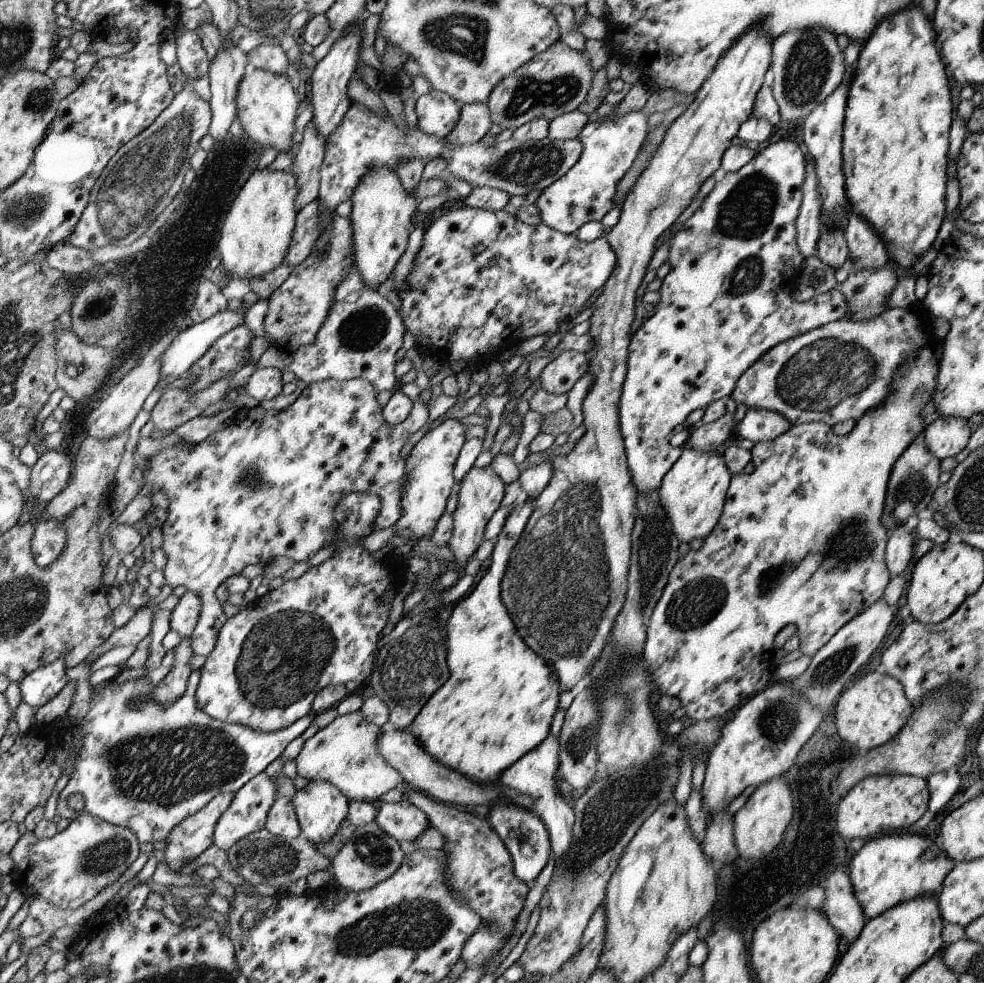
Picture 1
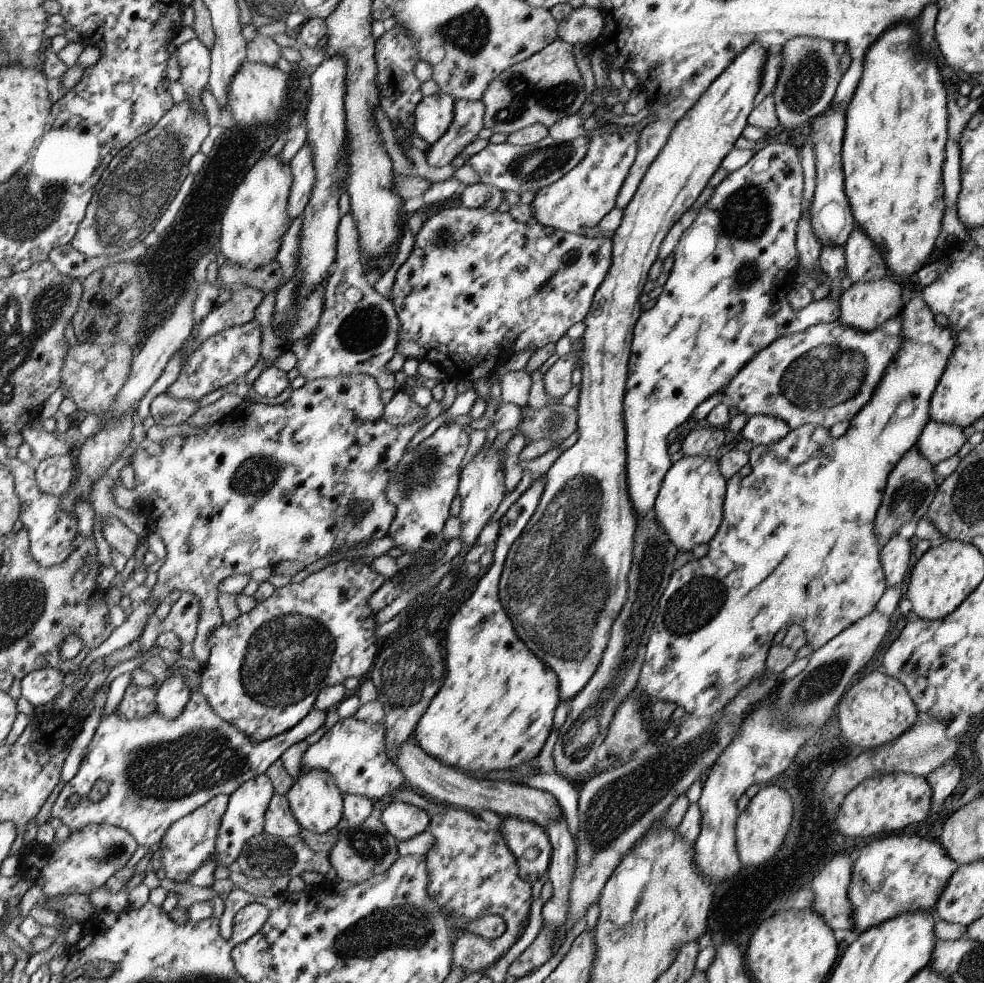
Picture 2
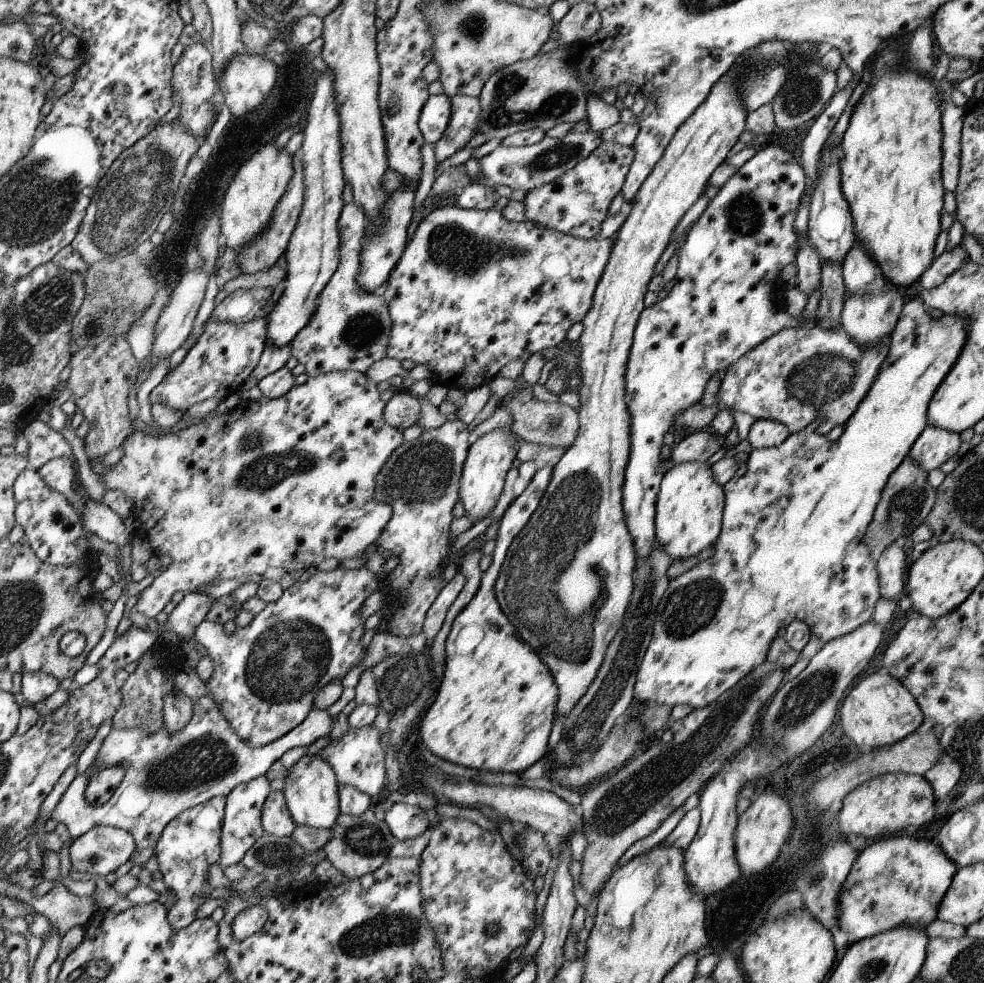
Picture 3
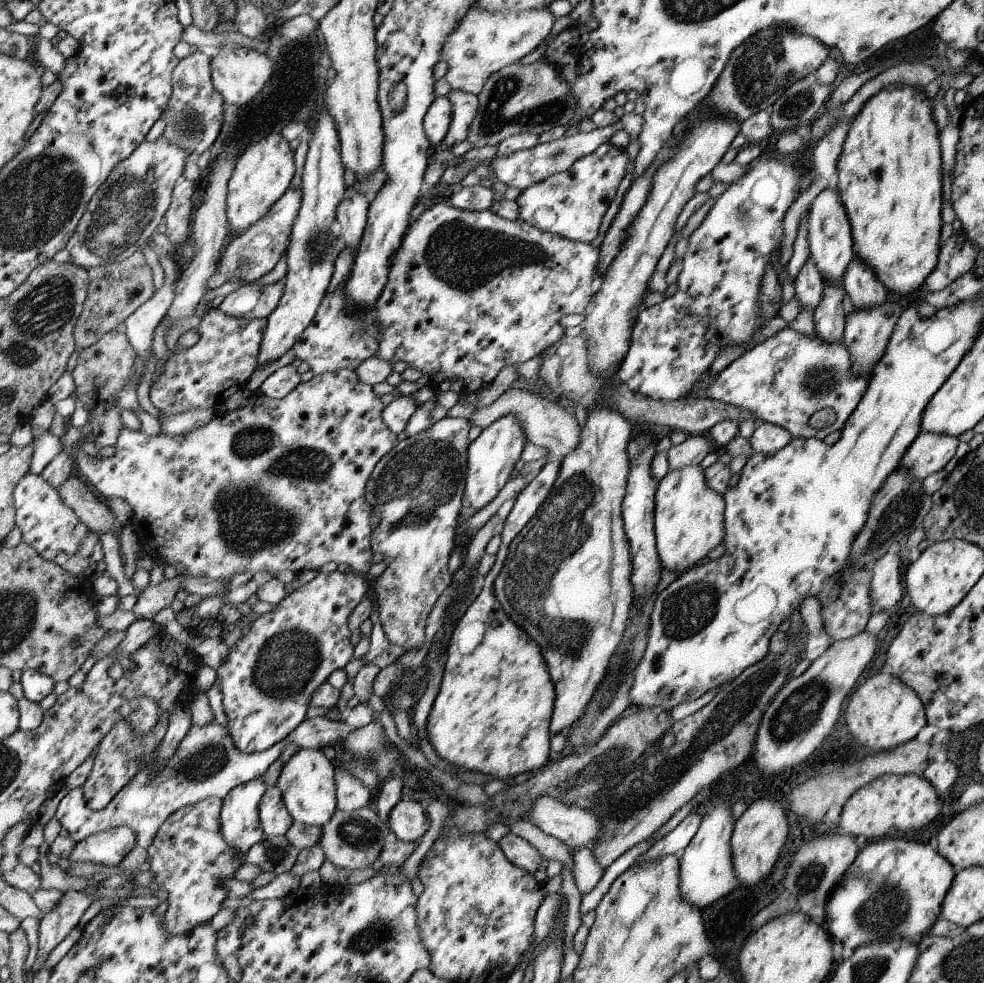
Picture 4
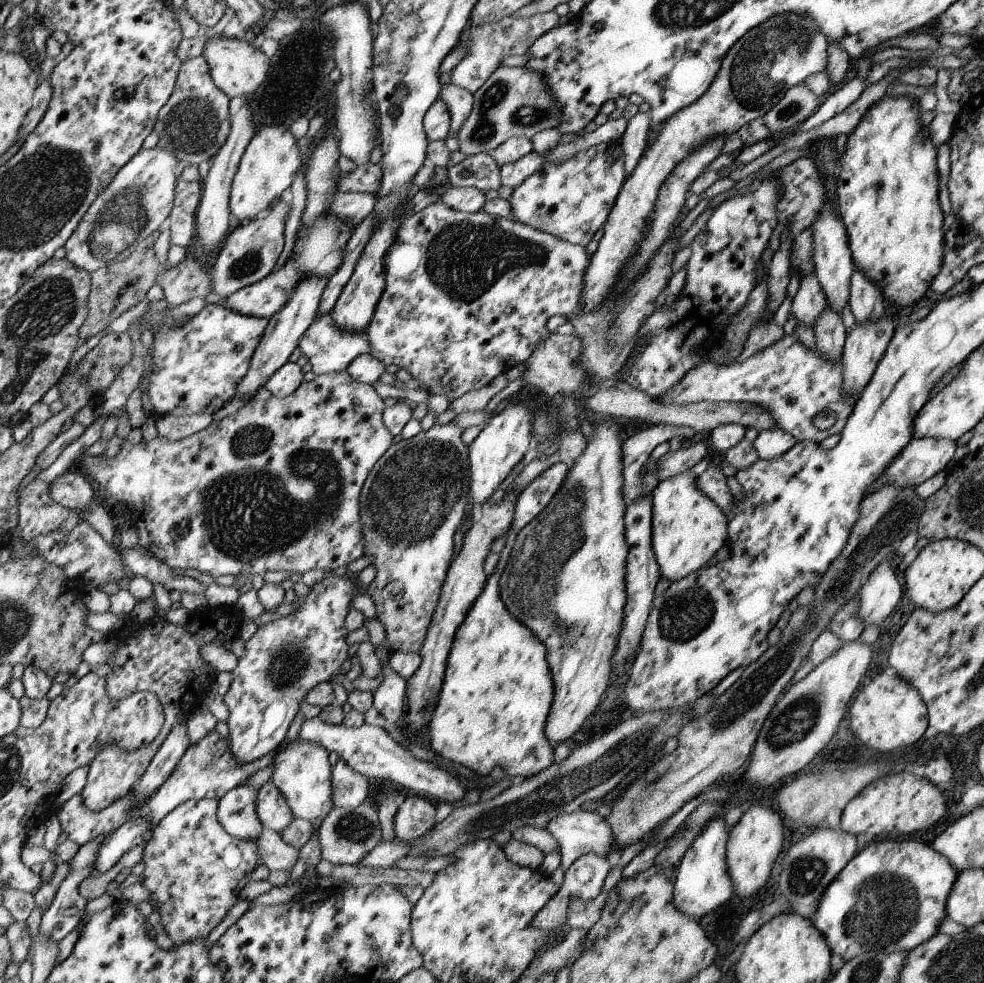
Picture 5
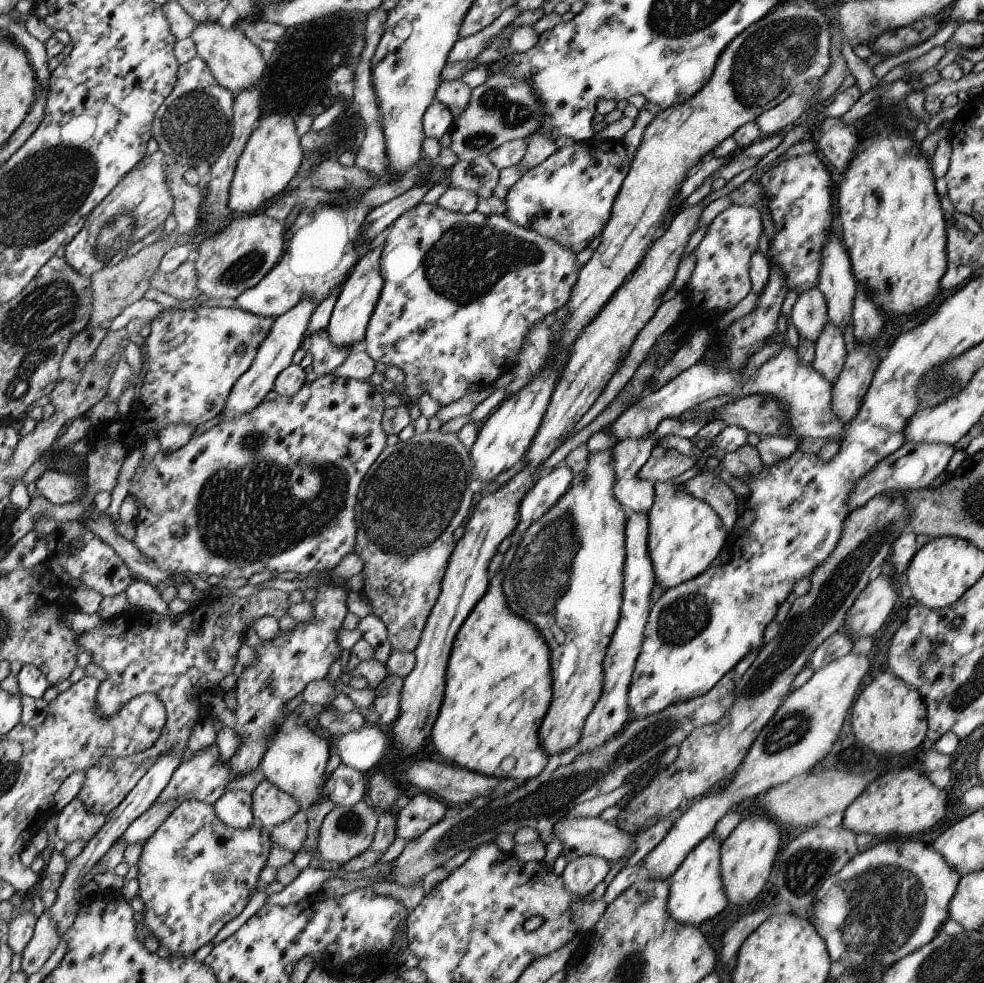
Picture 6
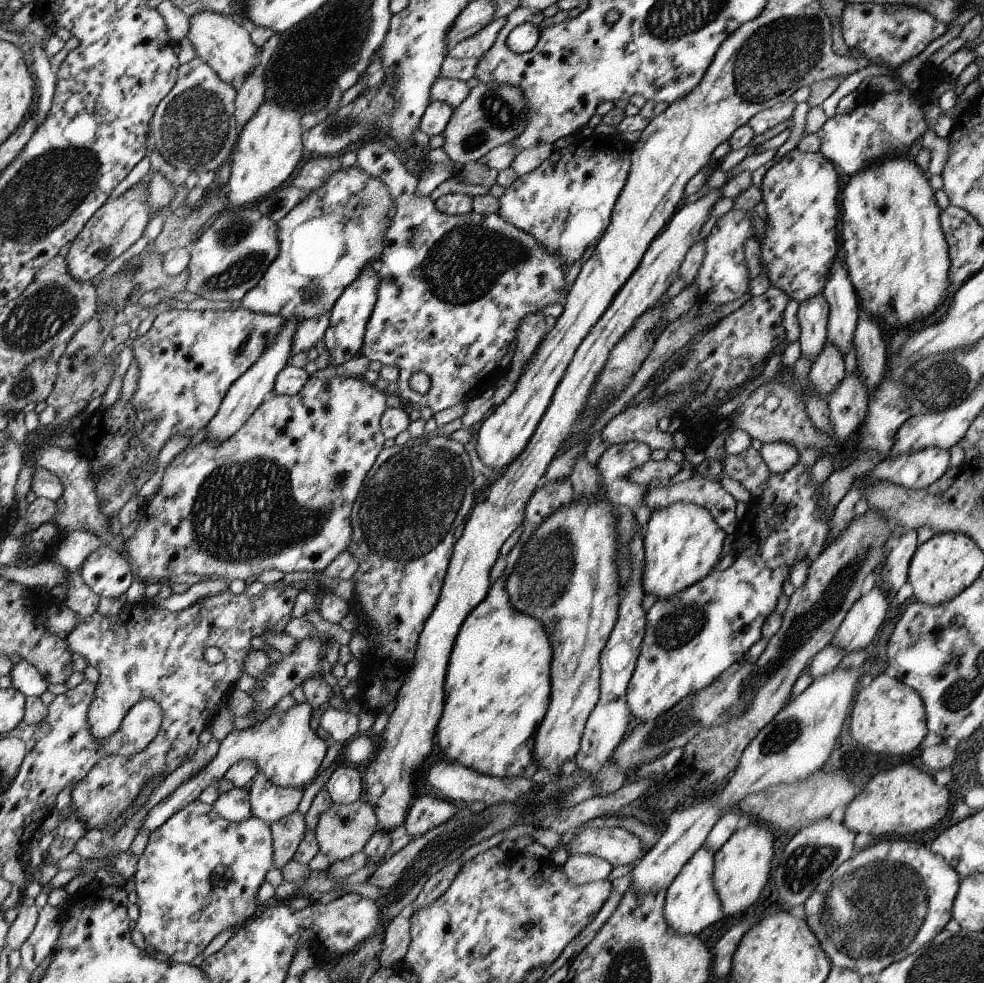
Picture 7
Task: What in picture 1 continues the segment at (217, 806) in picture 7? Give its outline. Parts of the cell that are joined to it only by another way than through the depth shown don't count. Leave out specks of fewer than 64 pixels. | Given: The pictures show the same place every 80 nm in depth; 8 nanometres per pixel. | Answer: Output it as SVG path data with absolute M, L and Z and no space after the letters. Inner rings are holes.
M265 772L257 774L248 784L233 794L232 804L226 809L224 816L217 822L213 844L227 853L229 847L234 846L244 836L265 828L269 810L276 799L277 786L275 782Z

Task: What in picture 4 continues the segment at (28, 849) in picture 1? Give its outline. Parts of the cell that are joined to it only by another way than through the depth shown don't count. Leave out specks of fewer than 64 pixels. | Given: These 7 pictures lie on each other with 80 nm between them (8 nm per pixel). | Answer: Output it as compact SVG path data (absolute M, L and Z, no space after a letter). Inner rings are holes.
M117 827L94 834L78 842L69 860L72 862L93 862L103 866L119 866L124 856L136 846L134 831L128 827Z

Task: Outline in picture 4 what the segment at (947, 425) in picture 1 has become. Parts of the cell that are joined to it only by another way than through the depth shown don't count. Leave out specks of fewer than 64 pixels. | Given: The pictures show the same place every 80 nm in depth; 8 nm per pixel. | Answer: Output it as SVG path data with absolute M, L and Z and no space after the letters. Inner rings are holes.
M921 432L914 443L906 450L900 465L914 480L924 481L927 476L943 470L956 454L959 440L948 434Z

